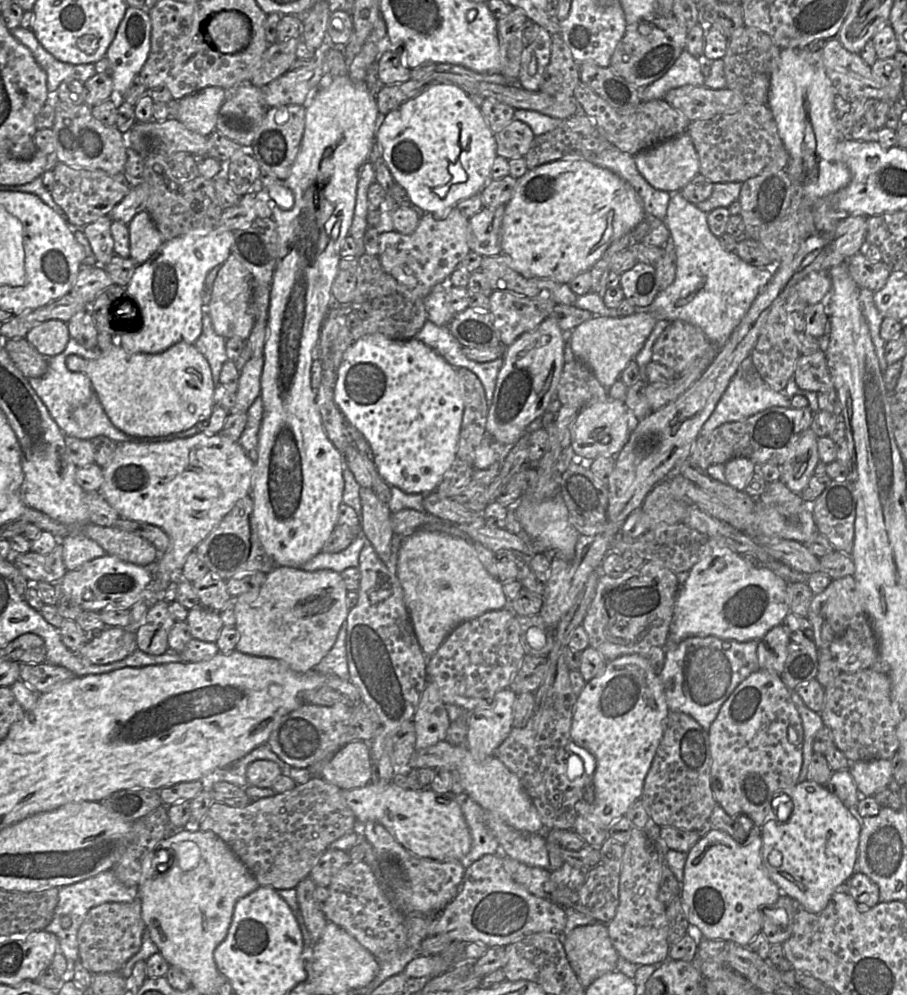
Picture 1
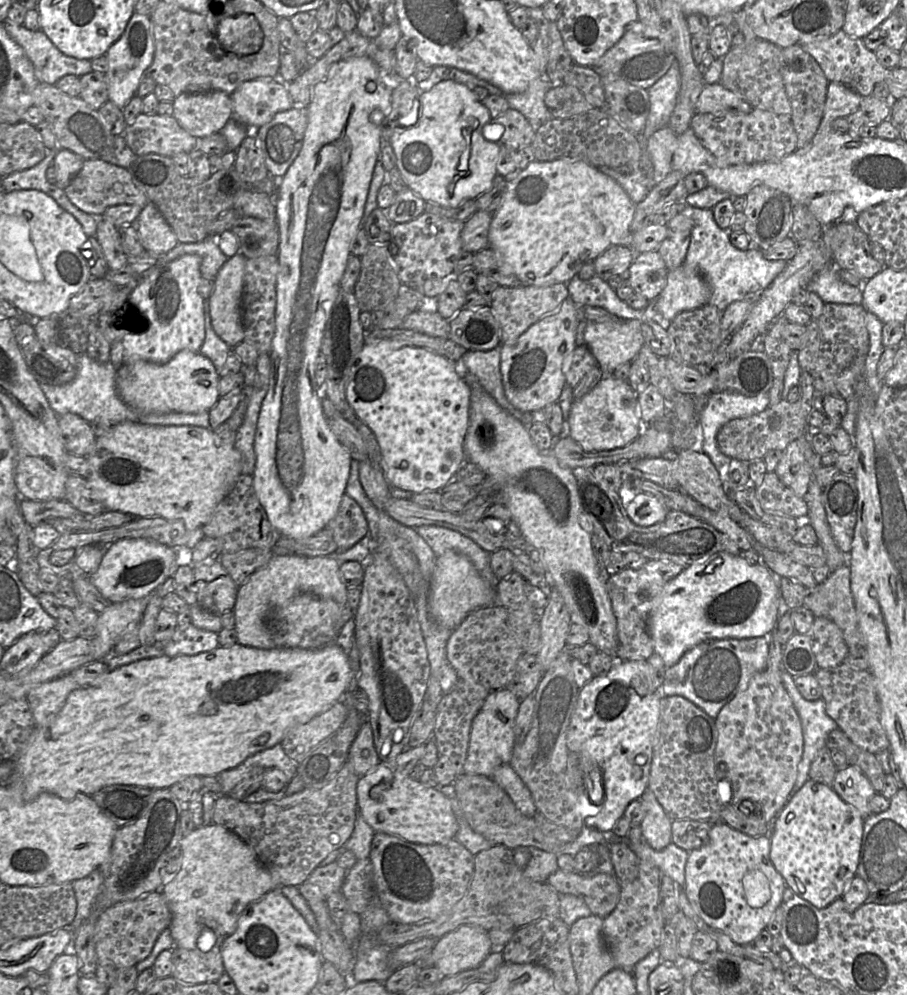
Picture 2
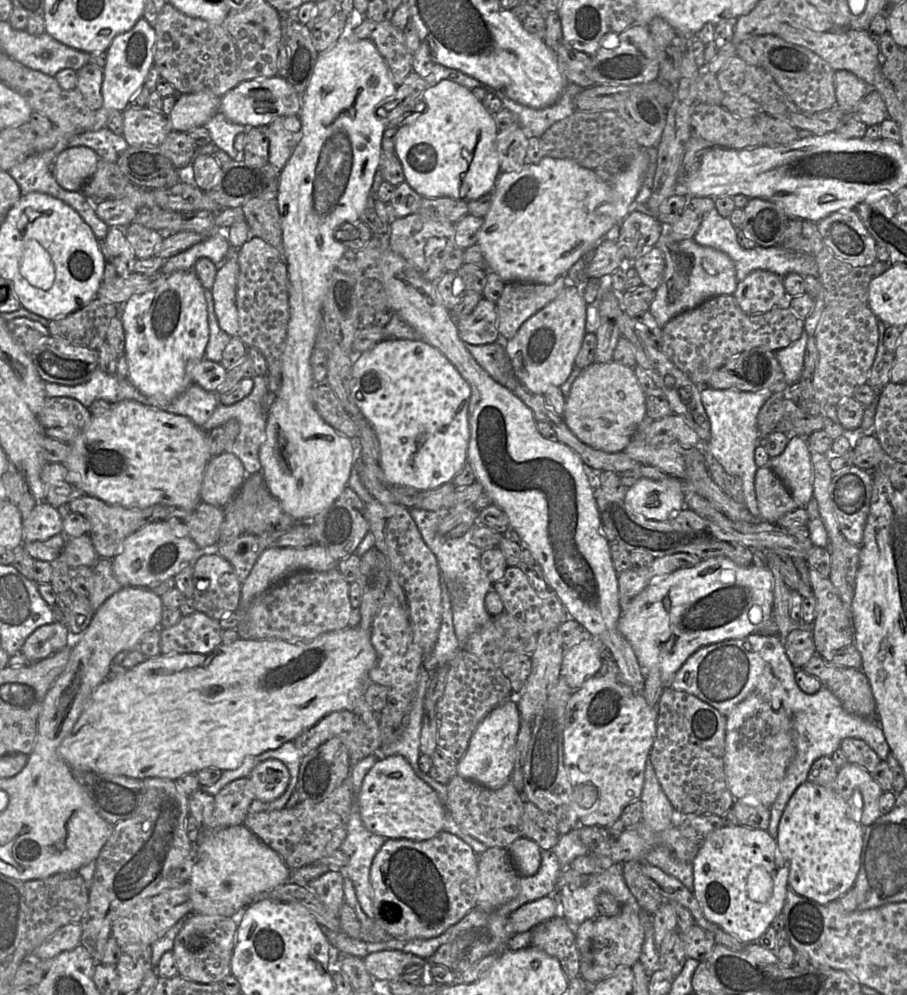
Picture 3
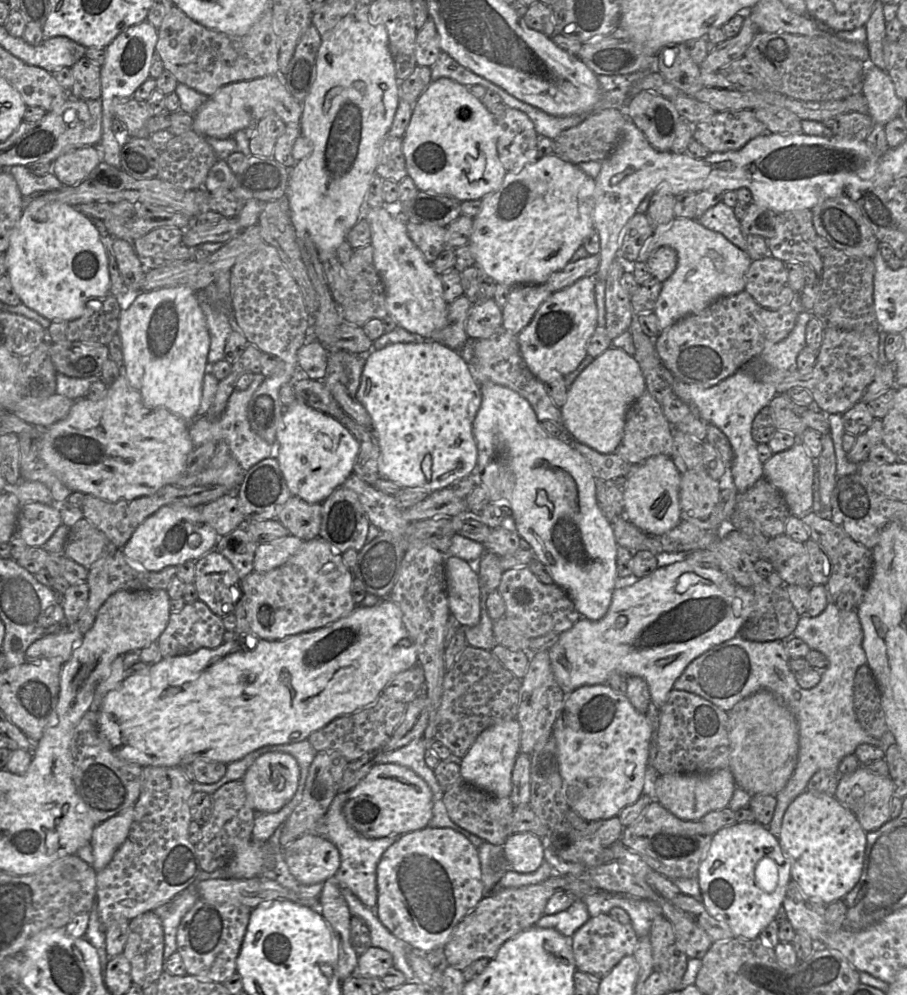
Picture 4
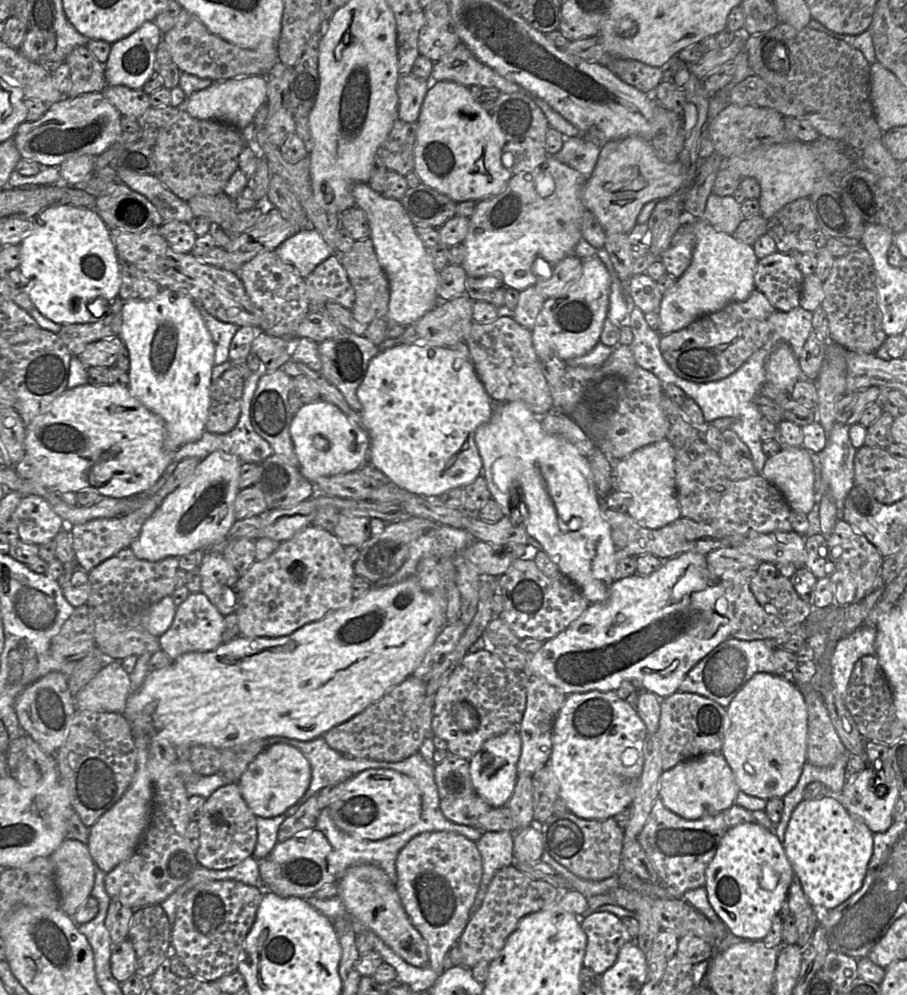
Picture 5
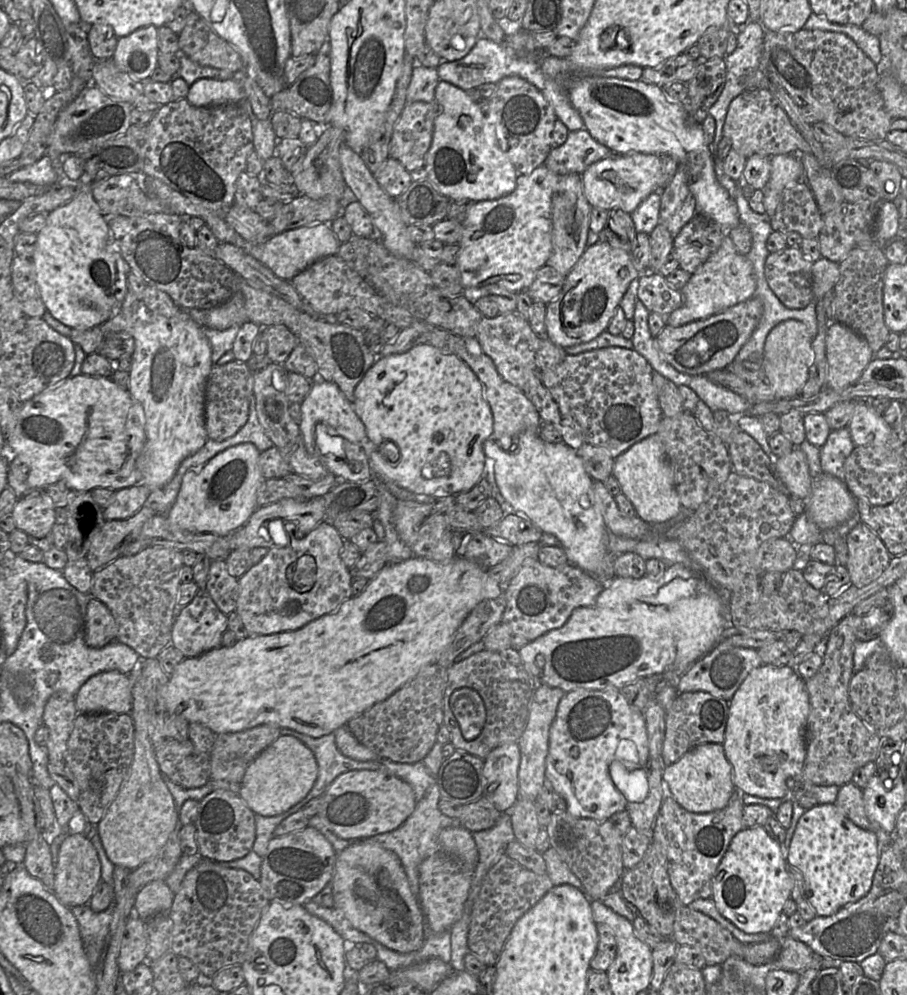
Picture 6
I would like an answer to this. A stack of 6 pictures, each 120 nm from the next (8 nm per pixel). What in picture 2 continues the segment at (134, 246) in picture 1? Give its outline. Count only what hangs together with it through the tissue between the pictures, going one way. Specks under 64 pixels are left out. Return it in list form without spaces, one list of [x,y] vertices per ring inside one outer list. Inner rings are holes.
[[[153,203],[145,205],[136,218],[136,228],[145,251],[164,255],[177,243],[177,237]]]

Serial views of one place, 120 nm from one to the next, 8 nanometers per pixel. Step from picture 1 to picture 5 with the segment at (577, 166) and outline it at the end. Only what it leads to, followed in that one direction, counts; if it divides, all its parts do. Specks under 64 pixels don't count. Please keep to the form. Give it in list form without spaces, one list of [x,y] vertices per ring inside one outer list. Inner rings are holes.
[[[548,156],[534,169],[514,174],[504,190],[496,196],[478,201],[476,209],[469,218],[469,228],[463,241],[466,256],[462,263],[468,276],[492,276],[508,288],[522,291],[537,282],[534,268],[541,262],[555,265],[574,249],[582,238],[581,221],[585,207],[581,190],[585,183],[581,173],[569,165]]]

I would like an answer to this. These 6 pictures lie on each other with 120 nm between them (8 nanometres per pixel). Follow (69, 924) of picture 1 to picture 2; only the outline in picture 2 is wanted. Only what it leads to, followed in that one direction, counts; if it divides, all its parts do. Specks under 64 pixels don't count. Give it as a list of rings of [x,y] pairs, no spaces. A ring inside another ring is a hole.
[[[99,869],[93,870],[85,878],[72,881],[72,887],[77,901],[76,915],[69,927],[72,931],[76,931],[82,922],[90,915],[102,884],[103,874]]]

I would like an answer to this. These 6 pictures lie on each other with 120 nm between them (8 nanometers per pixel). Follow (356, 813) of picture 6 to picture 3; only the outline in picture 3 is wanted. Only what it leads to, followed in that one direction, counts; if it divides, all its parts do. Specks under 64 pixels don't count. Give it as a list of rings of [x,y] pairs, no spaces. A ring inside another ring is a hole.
[[[401,755],[381,758],[367,773],[359,796],[361,819],[374,834],[387,839],[424,841],[444,830],[446,808],[437,792],[417,776]]]

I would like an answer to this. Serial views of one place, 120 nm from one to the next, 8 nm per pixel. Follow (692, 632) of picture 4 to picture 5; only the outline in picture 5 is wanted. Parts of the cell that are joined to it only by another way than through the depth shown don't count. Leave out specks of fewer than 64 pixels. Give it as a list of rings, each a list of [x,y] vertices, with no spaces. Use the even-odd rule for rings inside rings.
[[[687,552],[668,560],[663,560],[659,570],[649,576],[635,574],[620,580],[615,580],[611,586],[610,596],[607,601],[591,604],[580,617],[573,621],[565,630],[556,637],[544,642],[536,653],[526,653],[520,649],[526,658],[526,672],[530,676],[544,678],[549,684],[559,688],[564,694],[586,693],[590,691],[616,691],[624,681],[631,681],[641,689],[655,694],[660,699],[672,695],[678,691],[678,687],[686,674],[709,652],[723,641],[731,637],[734,627],[734,607],[730,596],[721,585],[720,576],[716,576],[706,560],[706,555]]]

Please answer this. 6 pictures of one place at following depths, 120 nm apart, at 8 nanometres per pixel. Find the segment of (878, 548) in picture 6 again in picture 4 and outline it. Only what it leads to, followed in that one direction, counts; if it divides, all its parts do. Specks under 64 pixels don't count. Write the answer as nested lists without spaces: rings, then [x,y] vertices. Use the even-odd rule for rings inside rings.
[[[811,510],[801,520],[806,525],[811,539],[821,546],[830,561],[831,574],[826,584],[828,603],[830,601],[835,602],[840,593],[849,593],[855,604],[858,605],[872,574],[872,550],[854,541],[849,534],[834,524],[826,515],[816,514]]]

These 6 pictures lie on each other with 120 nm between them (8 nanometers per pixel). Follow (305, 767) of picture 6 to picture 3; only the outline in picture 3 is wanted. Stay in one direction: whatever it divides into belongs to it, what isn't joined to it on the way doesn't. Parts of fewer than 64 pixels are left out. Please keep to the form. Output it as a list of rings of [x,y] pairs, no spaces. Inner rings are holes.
[[[268,759],[257,764],[248,776],[253,785],[255,798],[272,802],[279,798],[290,782],[290,772],[278,759]]]

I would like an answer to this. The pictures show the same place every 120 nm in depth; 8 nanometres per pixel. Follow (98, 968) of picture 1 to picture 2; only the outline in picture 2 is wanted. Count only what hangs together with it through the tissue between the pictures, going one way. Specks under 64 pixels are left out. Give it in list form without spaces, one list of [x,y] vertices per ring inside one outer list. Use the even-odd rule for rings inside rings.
[[[161,891],[121,901],[107,908],[99,917],[95,928],[97,966],[114,963],[117,969],[135,966],[152,951],[162,932],[169,928],[171,912]]]

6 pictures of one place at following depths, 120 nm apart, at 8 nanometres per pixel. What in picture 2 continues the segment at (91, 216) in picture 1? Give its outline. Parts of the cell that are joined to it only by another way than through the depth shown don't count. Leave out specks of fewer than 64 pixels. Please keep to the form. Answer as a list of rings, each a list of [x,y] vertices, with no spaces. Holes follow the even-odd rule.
[[[100,159],[85,160],[81,170],[64,188],[64,192],[72,204],[92,215],[102,215],[113,205],[129,204],[143,208],[150,203],[149,198],[136,184],[127,168]]]

